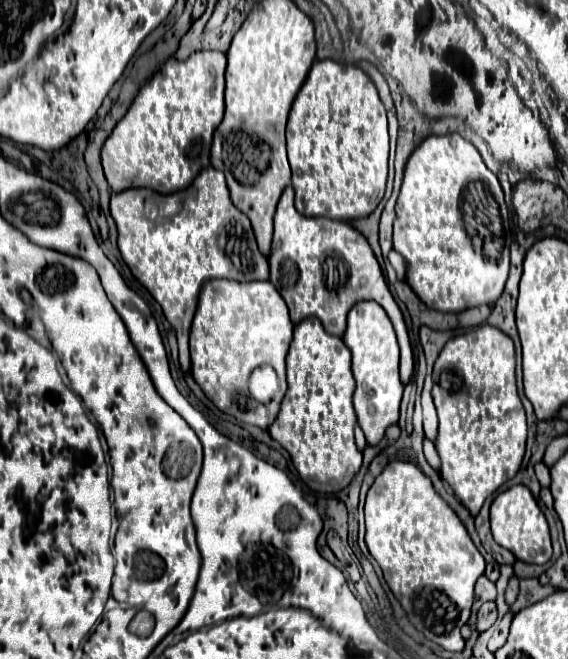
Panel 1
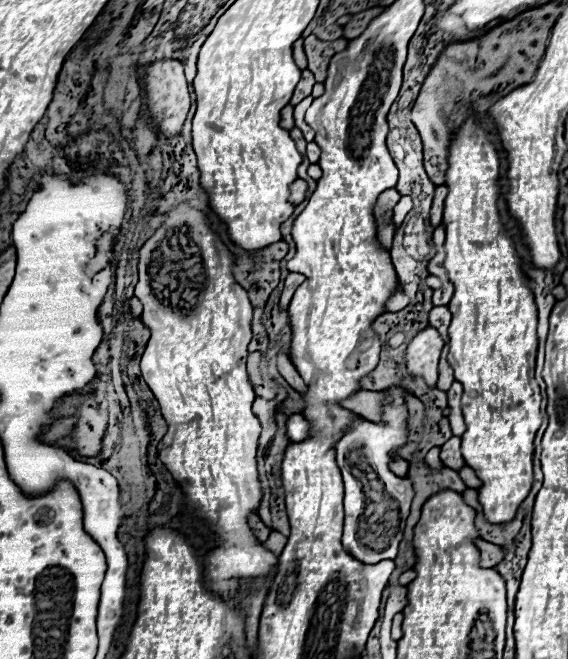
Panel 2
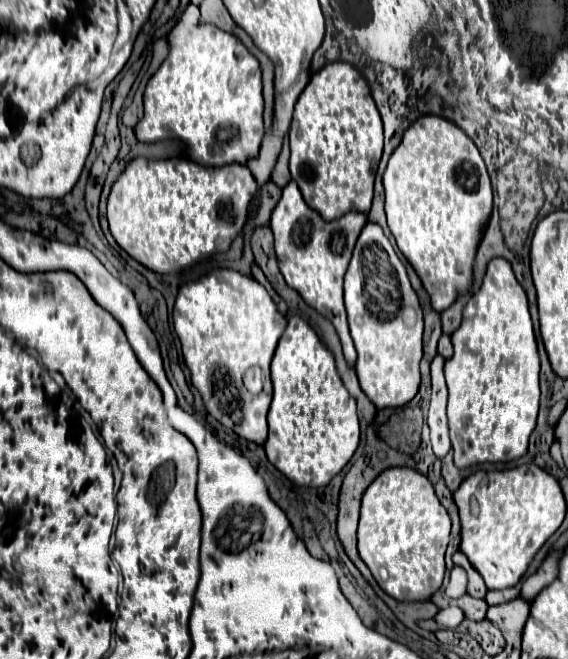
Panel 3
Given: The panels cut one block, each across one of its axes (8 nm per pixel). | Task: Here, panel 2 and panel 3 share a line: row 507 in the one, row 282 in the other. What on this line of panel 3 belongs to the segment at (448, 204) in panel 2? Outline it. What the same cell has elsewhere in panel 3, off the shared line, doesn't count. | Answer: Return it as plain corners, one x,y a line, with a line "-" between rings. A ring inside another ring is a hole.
504,258
488,262
480,290
468,300
460,328
452,334
454,356
446,362
444,374
448,384
448,426
454,448
454,464
468,468
482,462
510,462
526,454
530,434
536,426
540,400
540,358
528,310
528,298
518,284
512,264

